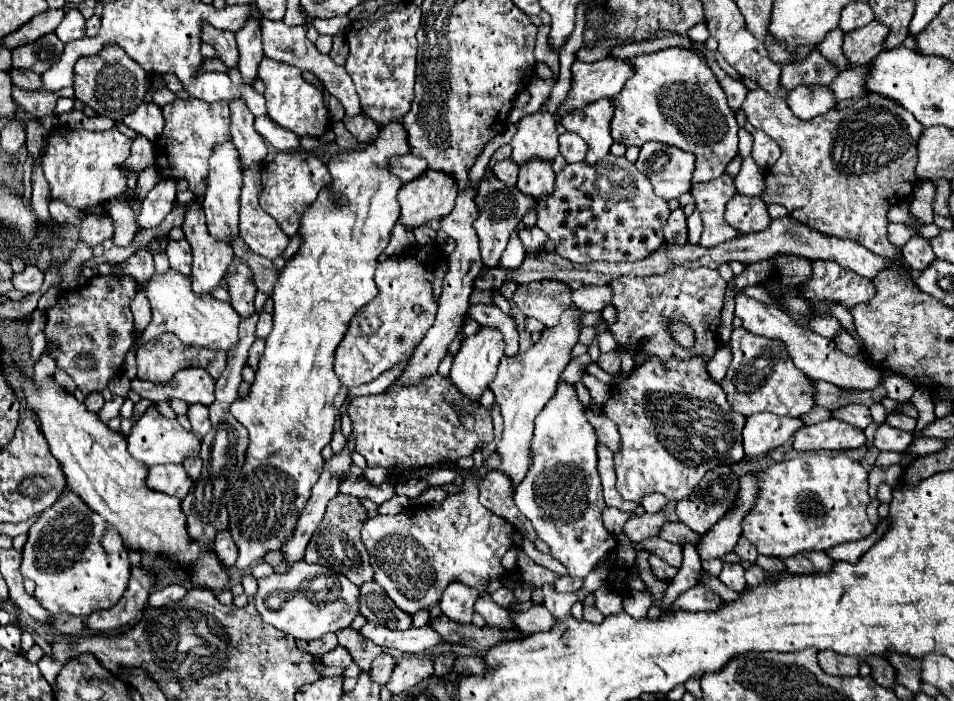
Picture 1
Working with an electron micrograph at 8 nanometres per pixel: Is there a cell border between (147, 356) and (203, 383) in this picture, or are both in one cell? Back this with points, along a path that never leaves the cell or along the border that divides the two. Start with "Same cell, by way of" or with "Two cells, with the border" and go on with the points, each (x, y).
Two cells, with the border (137, 377), (155, 384), (167, 383), (179, 370), (197, 367), (203, 368), (203, 370), (206, 370), (216, 379)

